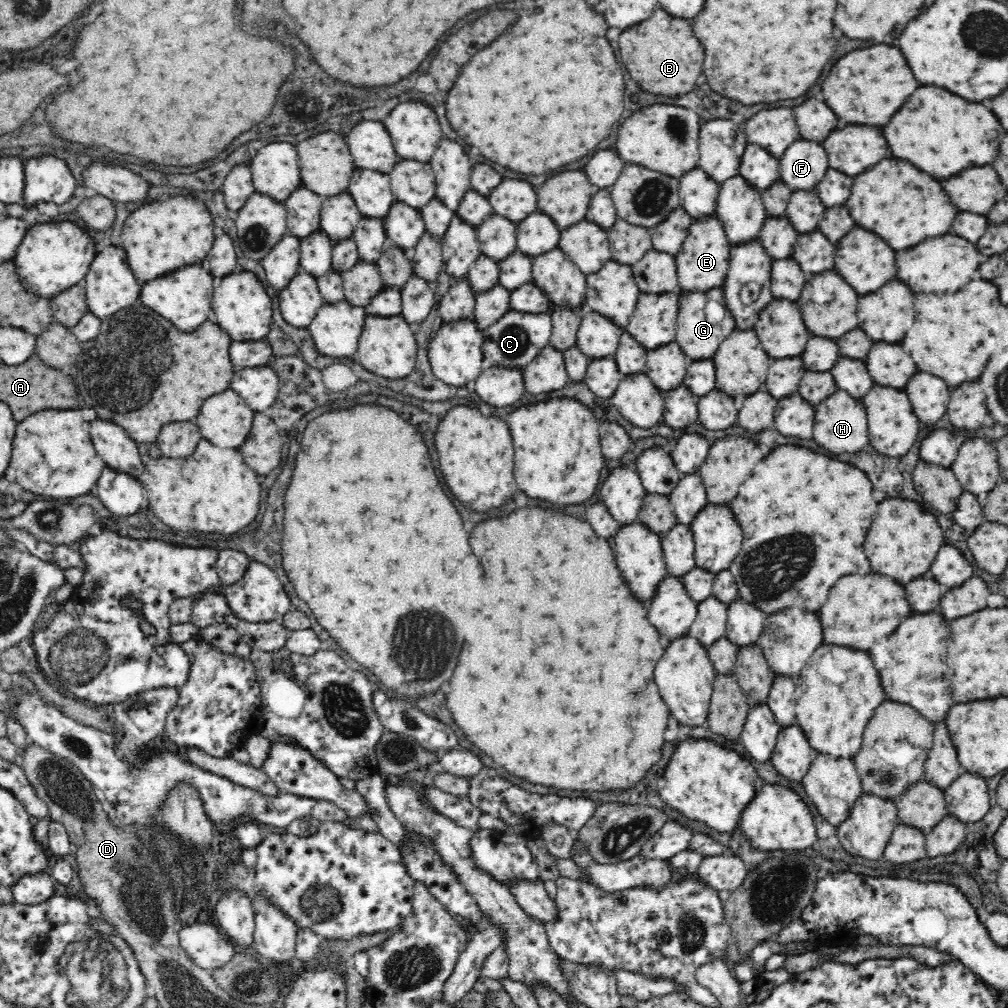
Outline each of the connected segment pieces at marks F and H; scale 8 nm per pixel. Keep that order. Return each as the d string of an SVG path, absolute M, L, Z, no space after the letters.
M800 140L788 147L779 160L781 182L792 192L812 191L828 170L826 152L816 142Z
M836 392L834 396L822 402L814 406L815 425L813 426L813 440L822 450L834 454L854 454L870 448L865 406L852 400L850 396L844 396L844 392Z

